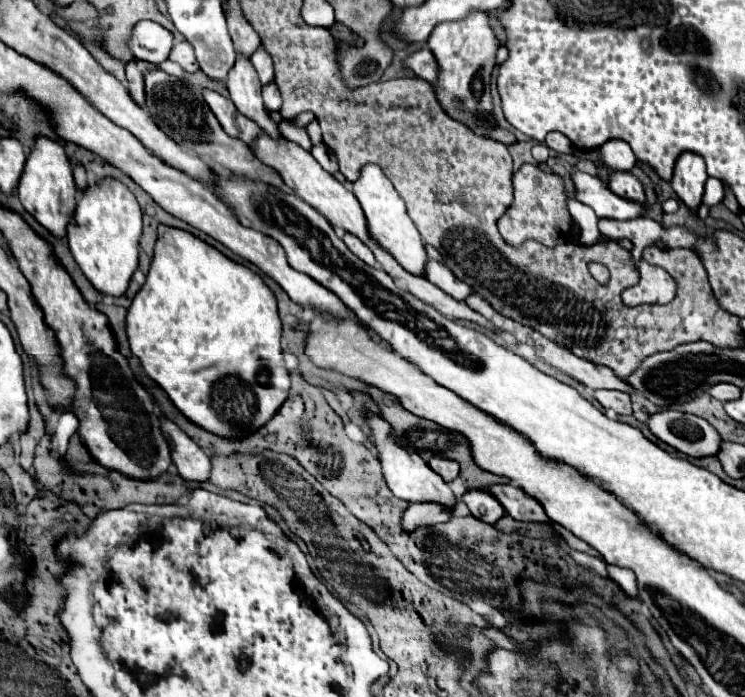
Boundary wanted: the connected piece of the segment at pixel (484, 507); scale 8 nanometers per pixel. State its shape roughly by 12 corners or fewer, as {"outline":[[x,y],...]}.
{"outline":[[467,490],[461,500],[477,520],[495,524],[503,506],[485,490]]}

